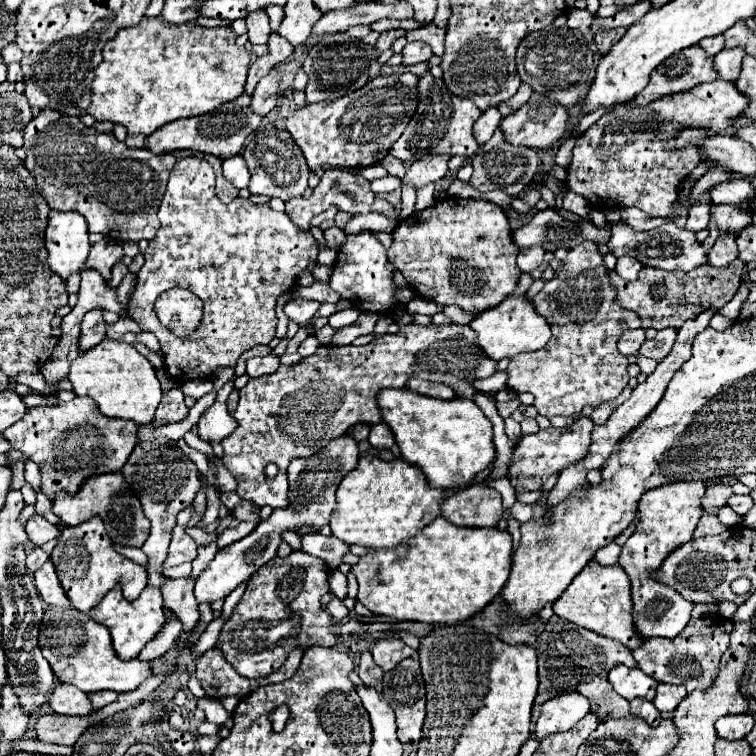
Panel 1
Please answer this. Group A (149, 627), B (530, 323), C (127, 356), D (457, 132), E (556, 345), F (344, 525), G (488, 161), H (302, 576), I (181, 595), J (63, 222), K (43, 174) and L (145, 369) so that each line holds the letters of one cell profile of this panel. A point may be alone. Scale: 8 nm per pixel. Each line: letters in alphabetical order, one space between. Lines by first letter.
A
B
C L
D
E
F
G
H
I
J
K

